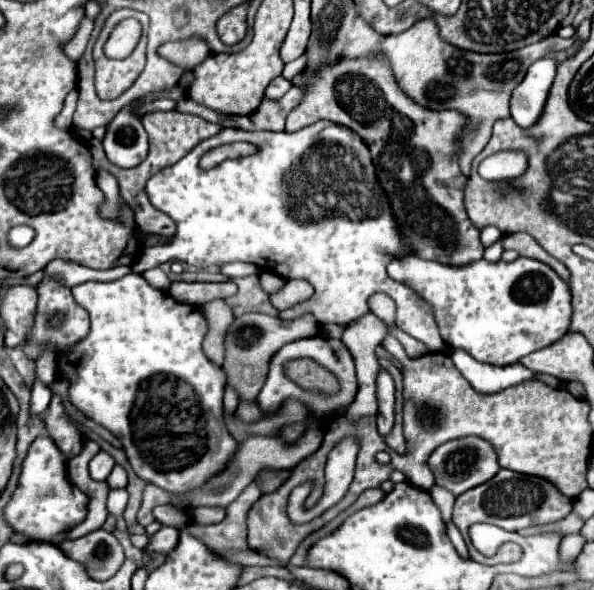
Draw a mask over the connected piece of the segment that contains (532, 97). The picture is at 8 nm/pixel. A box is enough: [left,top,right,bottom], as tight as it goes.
[511,58,557,128]

